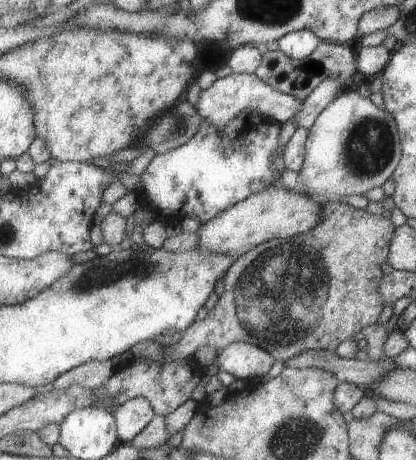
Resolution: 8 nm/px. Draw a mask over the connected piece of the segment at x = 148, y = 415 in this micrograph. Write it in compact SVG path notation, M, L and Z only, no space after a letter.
M138 396L118 406L113 414L117 418L117 431L121 443L130 443L155 416L152 404Z

